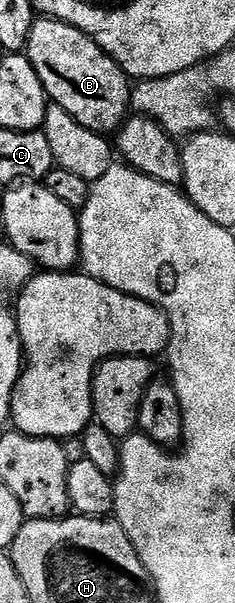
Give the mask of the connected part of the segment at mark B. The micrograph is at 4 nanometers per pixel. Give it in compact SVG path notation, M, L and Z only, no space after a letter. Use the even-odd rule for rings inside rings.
M41 16L30 31L26 56L34 71L38 71L51 104L61 105L82 127L112 135L124 124L132 104L130 78L110 54L78 27Z

